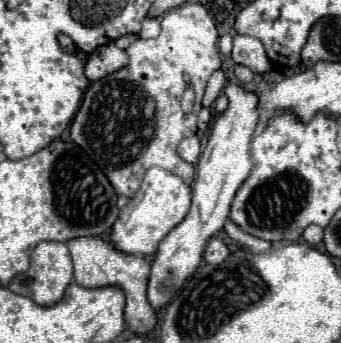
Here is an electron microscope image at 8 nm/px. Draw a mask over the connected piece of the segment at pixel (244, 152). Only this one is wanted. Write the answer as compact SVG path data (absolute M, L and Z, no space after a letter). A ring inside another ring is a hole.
M228 84L224 88L230 104L224 114L220 114L212 126L208 144L204 146L200 160L196 164L196 180L192 184L192 208L186 218L160 242L156 258L152 262L152 274L148 282L148 300L154 310L160 310L170 302L178 288L190 278L200 266L202 252L206 242L224 228L230 204L242 182L252 170L250 160L250 140L258 122L258 98L252 92L246 92L238 84Z

